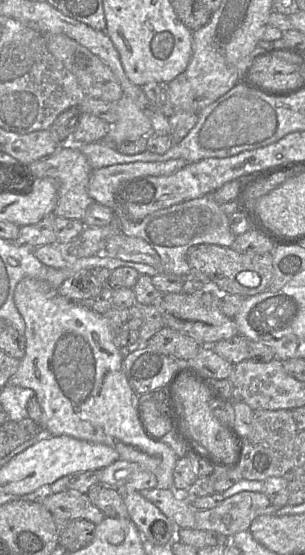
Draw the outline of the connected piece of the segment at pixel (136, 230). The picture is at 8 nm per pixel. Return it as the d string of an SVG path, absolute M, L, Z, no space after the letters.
M213 193L158 210L138 222L122 218L121 231L127 236L141 238L157 252L162 262L162 273L181 277L191 273L187 260L191 247L211 244L229 248L236 239L230 228L229 216L221 210Z

